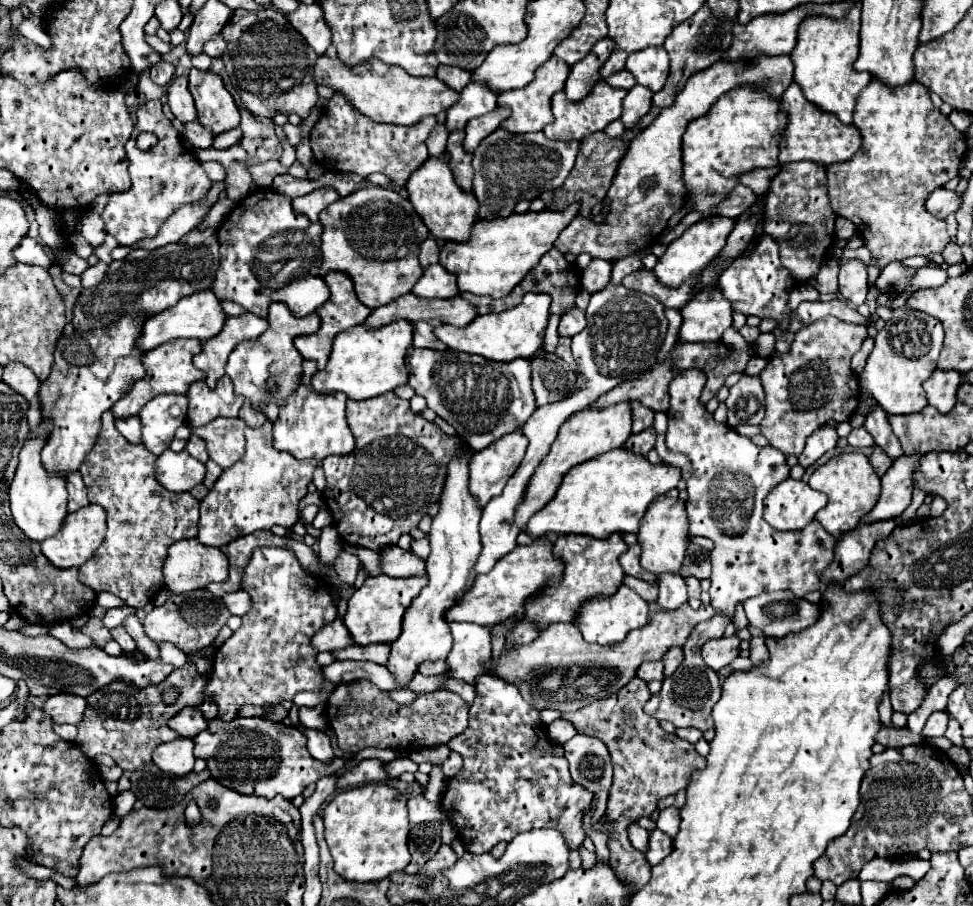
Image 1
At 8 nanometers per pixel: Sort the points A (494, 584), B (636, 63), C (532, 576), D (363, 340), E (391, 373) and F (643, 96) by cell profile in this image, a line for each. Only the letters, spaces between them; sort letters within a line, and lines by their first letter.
A C
B
D E
F

